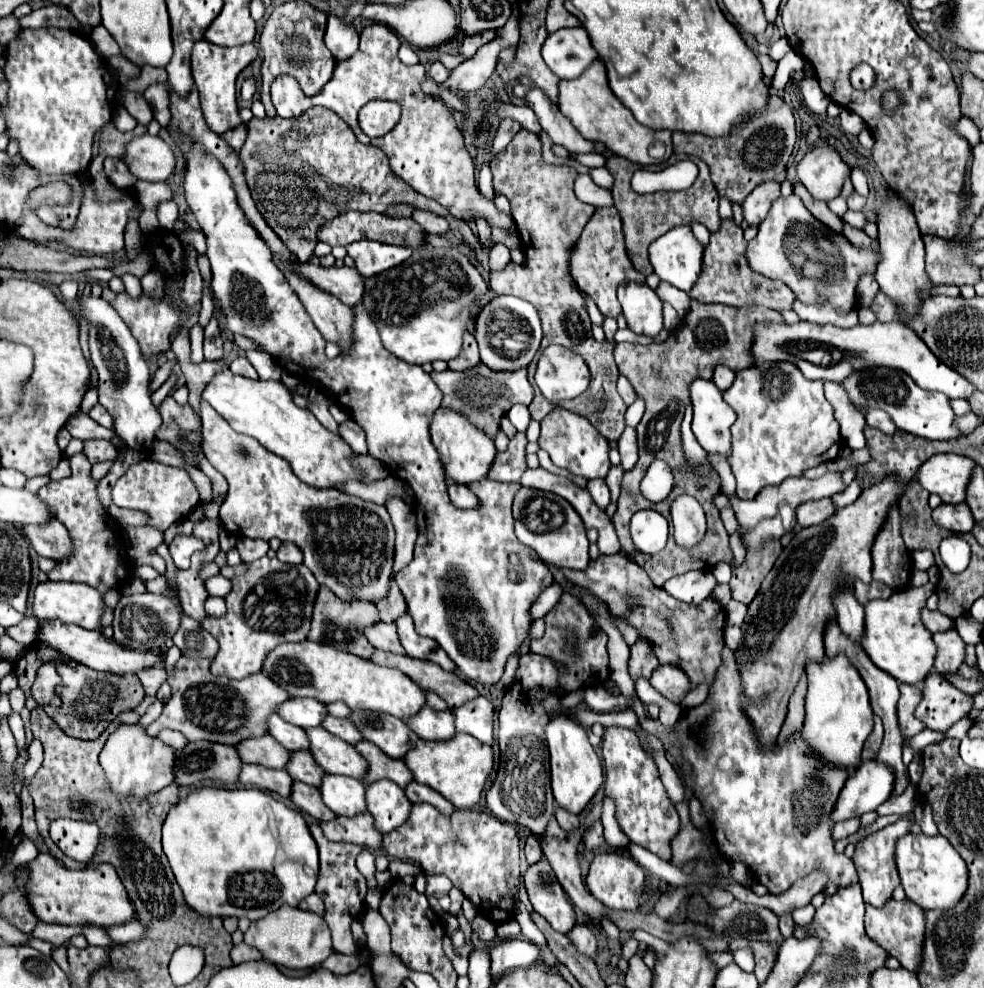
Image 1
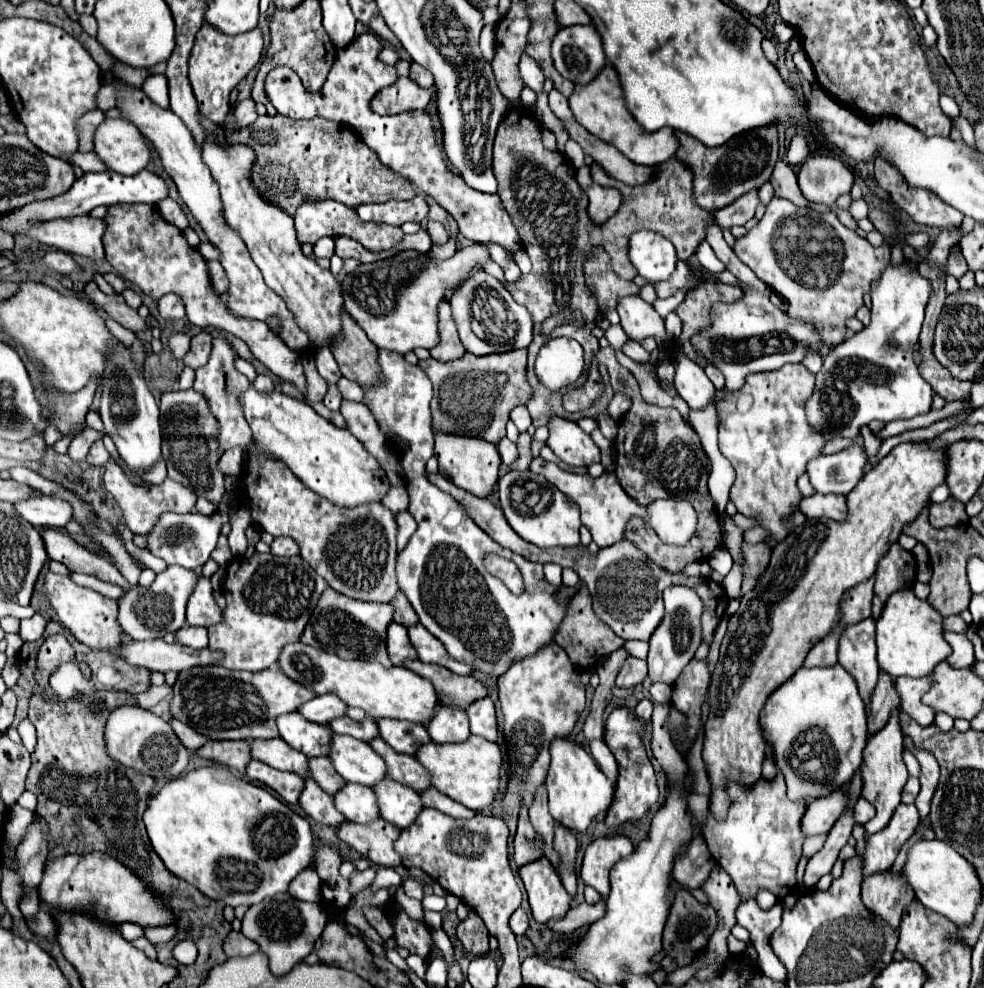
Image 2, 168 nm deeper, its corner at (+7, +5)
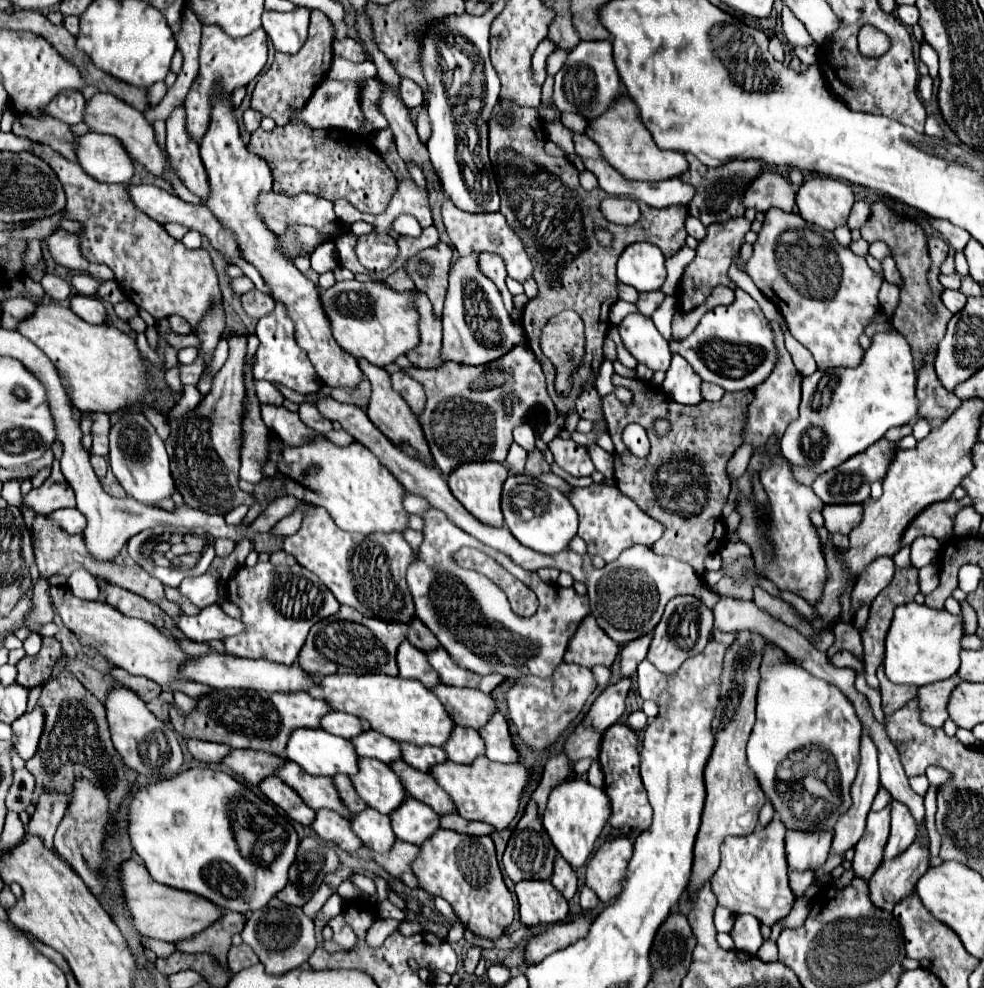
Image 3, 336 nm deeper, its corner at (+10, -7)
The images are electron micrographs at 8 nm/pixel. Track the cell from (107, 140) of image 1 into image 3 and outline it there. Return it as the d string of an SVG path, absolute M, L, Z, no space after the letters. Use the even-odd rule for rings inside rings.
M31 115L15 117L11 133L19 135L19 137L27 137L27 139L37 141L37 143L51 145L61 155L65 155L65 159L75 161L75 153L73 153L73 147L71 147L71 143L75 141L75 135L71 133L69 125L65 125L57 119L51 119L51 117L35 119Z

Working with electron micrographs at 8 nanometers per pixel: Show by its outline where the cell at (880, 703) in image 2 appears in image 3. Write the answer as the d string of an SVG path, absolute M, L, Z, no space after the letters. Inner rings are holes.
M881 667L877 669L877 677L879 677L879 683L881 683L881 697L883 697L883 713L885 715L889 715L895 709L903 707L909 699L913 699L917 695L917 687L915 685L891 683L885 677L885 671Z

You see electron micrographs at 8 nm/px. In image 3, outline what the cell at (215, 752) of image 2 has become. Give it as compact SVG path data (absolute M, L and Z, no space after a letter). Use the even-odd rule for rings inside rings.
M235 749L229 757L223 759L223 763L243 775L247 783L257 785L261 779L275 775L277 769L281 769L281 765L285 763L285 759L287 757L261 753L257 749Z

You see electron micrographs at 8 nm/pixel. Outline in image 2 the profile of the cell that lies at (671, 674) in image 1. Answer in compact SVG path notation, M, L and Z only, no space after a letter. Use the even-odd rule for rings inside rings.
M682 585L670 587L664 591L664 607L666 615L660 623L660 629L654 631L650 637L650 651L648 651L648 677L652 683L666 683L674 685L684 667L690 663L694 651L702 643L700 639L700 615L702 615L702 601L700 597Z

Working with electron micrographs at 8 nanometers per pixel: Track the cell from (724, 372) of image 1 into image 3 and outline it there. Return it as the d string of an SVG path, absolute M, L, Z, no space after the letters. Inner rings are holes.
M703 383L701 387L703 387L701 391L703 391L703 399L705 401L719 401L723 397L723 393L725 393L721 387L711 385L711 383Z

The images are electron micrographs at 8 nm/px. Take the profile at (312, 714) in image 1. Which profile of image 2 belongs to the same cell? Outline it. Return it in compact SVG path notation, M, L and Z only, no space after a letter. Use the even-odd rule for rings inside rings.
M320 695L298 707L298 713L304 719L314 721L314 723L324 723L324 725L330 719L344 715L344 711L346 711L346 705L336 695Z

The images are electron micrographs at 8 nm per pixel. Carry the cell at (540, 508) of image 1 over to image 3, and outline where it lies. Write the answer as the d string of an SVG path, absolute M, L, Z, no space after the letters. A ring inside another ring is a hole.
M509 475L503 485L501 509L505 515L505 525L515 535L515 539L545 555L557 555L567 549L569 541L577 535L577 511L571 501L557 489L535 481L531 475Z

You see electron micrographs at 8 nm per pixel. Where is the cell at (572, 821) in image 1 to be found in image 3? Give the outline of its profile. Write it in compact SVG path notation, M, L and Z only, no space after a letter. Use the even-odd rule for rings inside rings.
M557 855L557 861L555 861L555 869L553 869L553 877L551 877L551 883L553 887L569 901L573 899L573 895L577 893L577 877L575 877L575 871L573 867L569 867L569 863L565 859L561 859Z

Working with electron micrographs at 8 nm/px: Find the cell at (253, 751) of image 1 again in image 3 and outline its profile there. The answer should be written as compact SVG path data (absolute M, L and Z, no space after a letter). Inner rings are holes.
M287 761L277 775L289 787L293 787L311 809L333 809L335 813L341 813L341 817L353 819L355 813L349 813L349 809L341 805L341 797L337 797L337 787L333 785L331 777L309 775L293 761Z

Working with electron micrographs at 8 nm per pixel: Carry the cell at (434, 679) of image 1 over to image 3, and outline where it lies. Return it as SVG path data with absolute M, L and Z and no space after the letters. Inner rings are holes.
M439 685L433 689L433 693L439 697L447 713L461 727L481 729L481 725L487 725L489 717L493 717L493 713L497 711L491 695L481 693L479 689L459 689Z

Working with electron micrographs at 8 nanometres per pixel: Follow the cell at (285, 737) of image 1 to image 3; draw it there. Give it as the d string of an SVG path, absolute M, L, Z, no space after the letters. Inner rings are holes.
M295 729L287 743L287 757L297 765L301 765L311 775L327 775L327 777L333 777L337 773L355 775L359 769L357 765L359 757L353 749L353 743L349 739L331 735L323 729Z

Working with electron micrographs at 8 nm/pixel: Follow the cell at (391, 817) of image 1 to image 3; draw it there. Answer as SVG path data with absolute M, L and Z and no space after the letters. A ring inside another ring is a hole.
M413 797L403 801L403 805L393 811L391 825L397 839L413 845L421 845L441 827L439 815L431 807Z

